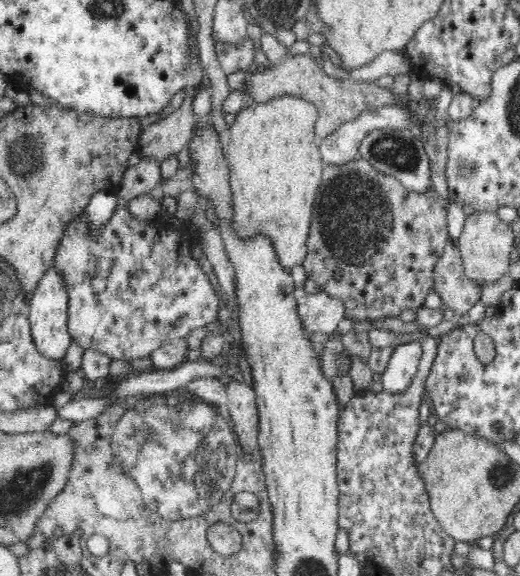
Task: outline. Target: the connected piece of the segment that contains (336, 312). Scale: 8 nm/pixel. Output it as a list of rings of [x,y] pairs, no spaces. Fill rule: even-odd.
[[[320,290],[315,294],[299,294],[297,313],[310,333],[330,335],[335,333],[339,321],[344,318],[345,306],[341,300]]]

